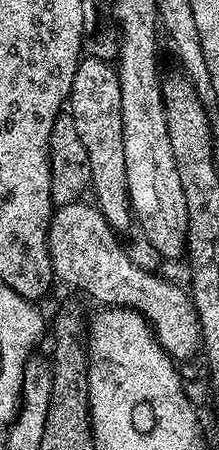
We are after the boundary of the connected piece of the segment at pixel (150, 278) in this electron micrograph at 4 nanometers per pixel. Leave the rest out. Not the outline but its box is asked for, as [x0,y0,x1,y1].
[48,201,202,359]

